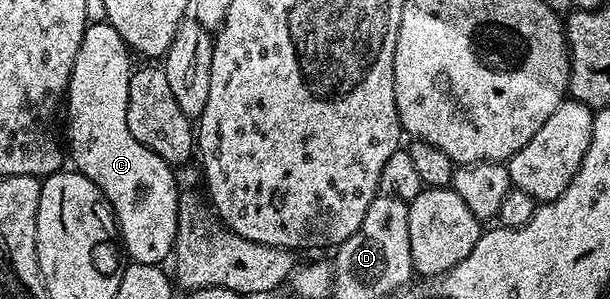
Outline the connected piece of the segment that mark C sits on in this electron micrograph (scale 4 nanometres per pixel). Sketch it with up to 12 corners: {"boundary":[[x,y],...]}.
{"boundary":[[87,25],[64,99],[73,169],[129,261],[174,249],[180,187],[128,132],[129,57]]}

